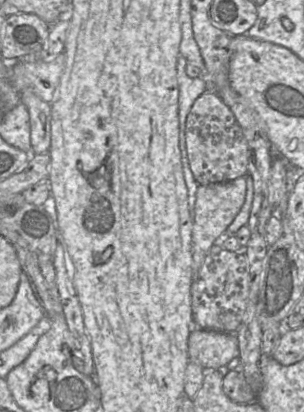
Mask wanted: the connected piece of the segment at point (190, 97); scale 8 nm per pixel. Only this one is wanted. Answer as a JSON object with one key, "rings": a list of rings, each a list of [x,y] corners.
{"rings":[[[180,56],[177,59],[177,80],[179,85],[179,122],[180,144],[185,148],[185,126],[190,109],[196,99],[208,90],[208,85],[201,78],[191,78],[185,72],[187,60]]]}

